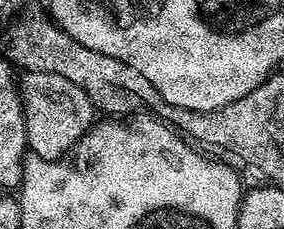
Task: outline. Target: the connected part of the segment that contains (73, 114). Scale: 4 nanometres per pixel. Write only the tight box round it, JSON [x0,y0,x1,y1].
[17,71,95,161]

